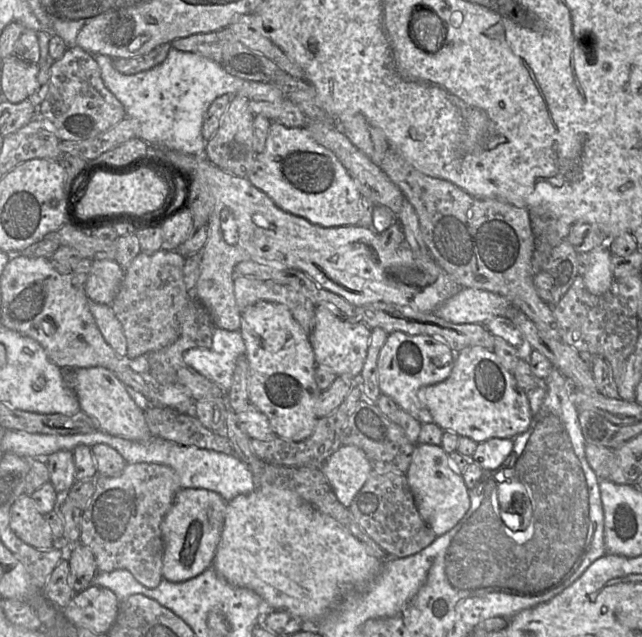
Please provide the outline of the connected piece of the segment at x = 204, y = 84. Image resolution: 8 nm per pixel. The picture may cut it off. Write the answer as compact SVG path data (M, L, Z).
M173 47L161 64L136 74L119 72L108 55L92 55L107 89L122 103L126 115L139 122L139 138L155 147L196 156L205 156L202 125L211 103L224 94L237 94L246 82L229 74L218 62Z

